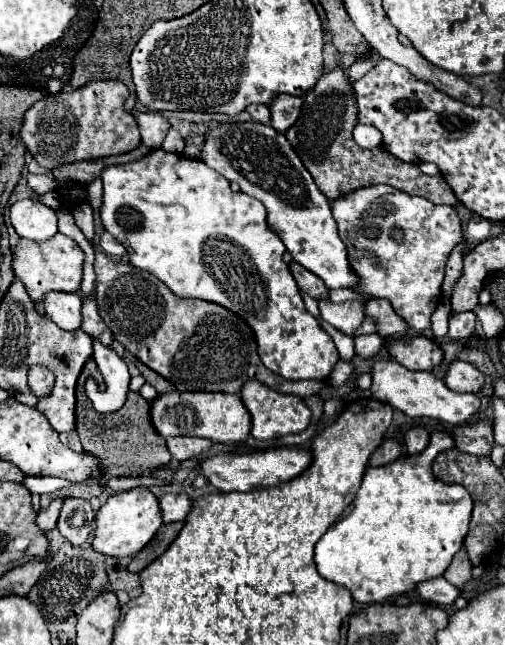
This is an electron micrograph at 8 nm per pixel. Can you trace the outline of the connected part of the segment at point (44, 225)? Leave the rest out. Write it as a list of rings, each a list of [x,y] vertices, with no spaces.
[[[19,200],[11,206],[11,224],[21,238],[43,242],[57,234],[57,212],[37,200]]]

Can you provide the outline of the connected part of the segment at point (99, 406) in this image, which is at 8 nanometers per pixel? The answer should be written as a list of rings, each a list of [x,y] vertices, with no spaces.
[[[97,340],[93,344],[93,348],[95,348],[93,358],[97,362],[97,368],[99,368],[107,388],[101,391],[97,382],[86,381],[85,393],[93,402],[95,410],[99,410],[103,414],[109,414],[109,412],[119,410],[125,404],[131,376],[129,376],[127,364],[113,352],[113,348],[107,348]]]

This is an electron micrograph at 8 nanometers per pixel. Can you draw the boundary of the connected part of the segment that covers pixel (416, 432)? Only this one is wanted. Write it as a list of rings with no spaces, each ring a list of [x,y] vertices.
[[[415,426],[405,434],[405,448],[409,450],[409,454],[419,454],[421,450],[425,450],[427,444],[429,444],[429,432],[421,426]]]

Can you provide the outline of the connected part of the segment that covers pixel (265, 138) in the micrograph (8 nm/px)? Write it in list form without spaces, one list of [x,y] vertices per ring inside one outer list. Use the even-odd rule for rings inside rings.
[[[259,122],[221,124],[209,130],[201,150],[201,160],[223,174],[229,182],[237,182],[245,194],[265,204],[269,226],[277,236],[281,236],[297,264],[319,276],[329,288],[359,286],[359,278],[355,276],[347,256],[347,246],[339,238],[329,200],[315,186],[311,174],[293,152],[285,134],[279,134],[273,126]]]

